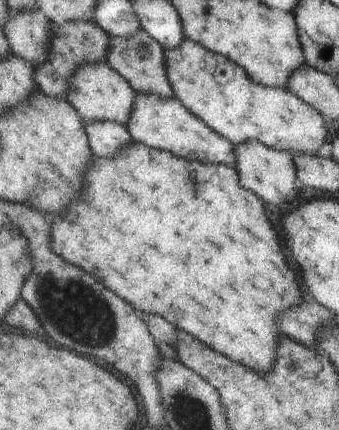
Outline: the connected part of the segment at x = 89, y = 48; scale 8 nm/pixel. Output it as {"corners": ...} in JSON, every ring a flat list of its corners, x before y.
{"corners":[[69,21,64,25,51,22,49,27,53,31,49,59,47,63,35,68,35,78,45,95,54,99,69,99,69,79,87,63,107,62,109,59,107,51,109,51,112,37,94,21,81,21,81,23]]}

